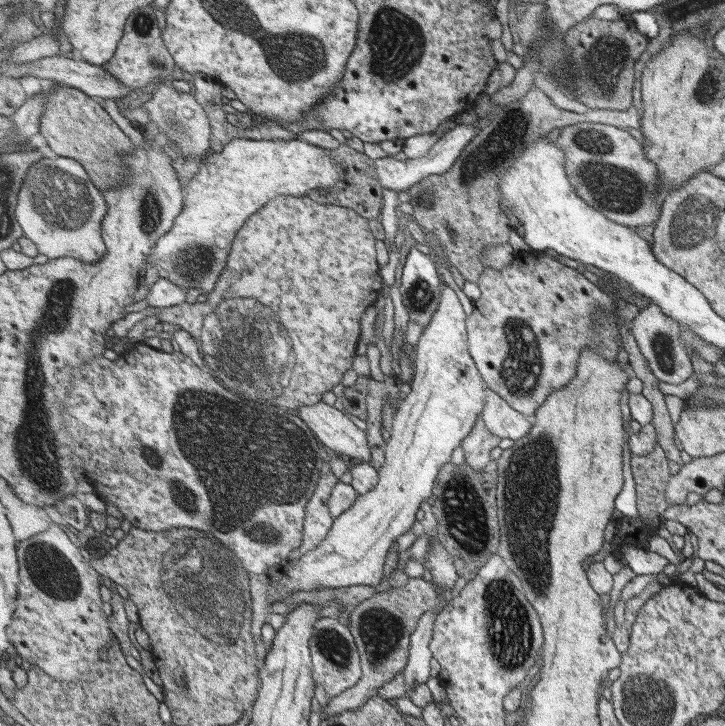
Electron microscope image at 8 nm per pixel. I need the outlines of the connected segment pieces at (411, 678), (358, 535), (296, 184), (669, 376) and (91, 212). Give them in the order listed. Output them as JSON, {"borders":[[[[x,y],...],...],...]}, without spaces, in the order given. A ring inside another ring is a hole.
{"borders":[[[[427,612],[421,617],[421,621],[410,636],[409,658],[406,666],[402,668],[403,684],[405,691],[417,684],[425,683],[429,678],[429,639],[431,639],[432,625],[437,612]]],[[[441,284],[437,309],[433,311],[429,323],[422,328],[415,345],[415,375],[409,384],[409,393],[402,395],[399,400],[397,409],[393,413],[389,439],[385,440],[381,447],[385,459],[381,467],[377,468],[376,484],[366,494],[358,495],[347,510],[332,520],[327,535],[315,550],[303,554],[300,558],[299,555],[295,555],[292,558],[293,562],[289,562],[287,568],[283,568],[279,583],[269,584],[272,601],[283,600],[289,594],[299,590],[316,591],[356,584],[377,587],[382,584],[383,561],[391,543],[397,536],[410,530],[415,520],[415,512],[420,503],[430,497],[439,470],[442,470],[443,464],[447,464],[449,460],[451,448],[455,448],[465,438],[465,435],[471,431],[475,419],[481,416],[485,386],[483,386],[484,380],[481,380],[480,374],[477,374],[479,370],[475,370],[469,358],[465,319],[466,315],[459,300],[455,298],[455,292]]],[[[237,138],[224,146],[222,152],[212,152],[204,161],[199,161],[191,169],[188,191],[185,192],[186,206],[175,221],[170,233],[163,235],[152,254],[160,278],[167,278],[185,291],[199,289],[205,293],[215,290],[215,282],[225,270],[229,252],[233,248],[233,238],[239,234],[245,220],[255,214],[277,195],[306,195],[309,190],[333,187],[344,178],[343,168],[331,160],[328,150],[301,142],[301,140],[250,140]]],[[[649,303],[646,308],[640,309],[629,323],[629,329],[640,353],[647,361],[647,366],[659,381],[677,384],[685,381],[693,373],[690,354],[685,352],[685,344],[679,338],[681,326],[675,320],[671,320],[669,316],[665,316],[658,306]]],[[[51,156],[51,159],[41,159],[30,170],[26,186],[19,191],[19,202],[16,204],[15,213],[24,236],[37,244],[41,254],[49,259],[71,257],[95,264],[107,252],[103,232],[103,218],[107,215],[107,209],[109,206],[103,191],[91,180],[90,173],[81,162],[68,156]]]]}

